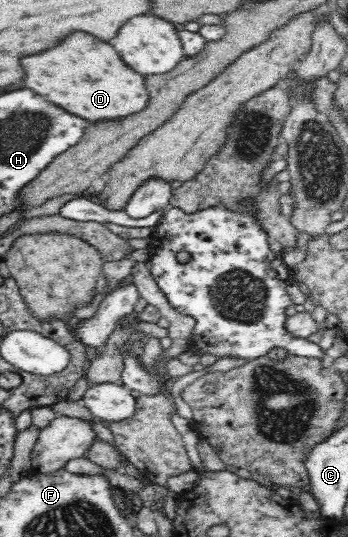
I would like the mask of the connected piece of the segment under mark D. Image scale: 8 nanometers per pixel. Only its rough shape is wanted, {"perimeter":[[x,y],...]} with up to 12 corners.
{"perimeter":[[74,33],[24,57],[24,87],[91,123],[132,116],[145,76]]}

